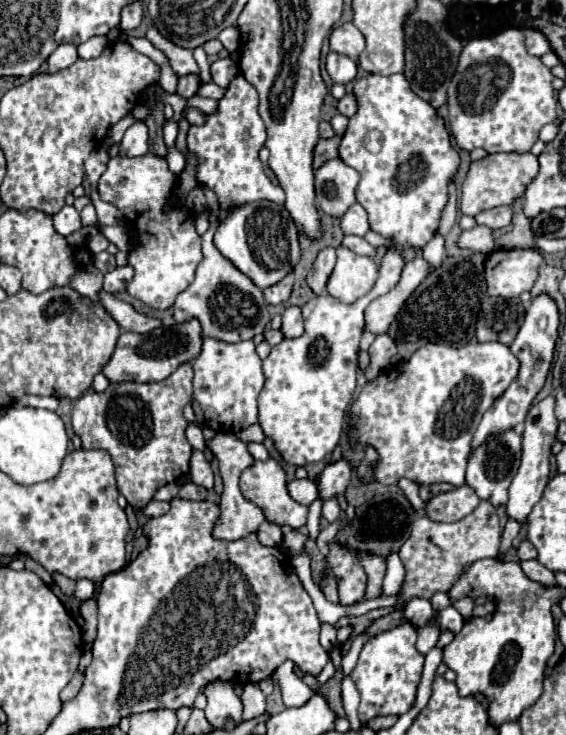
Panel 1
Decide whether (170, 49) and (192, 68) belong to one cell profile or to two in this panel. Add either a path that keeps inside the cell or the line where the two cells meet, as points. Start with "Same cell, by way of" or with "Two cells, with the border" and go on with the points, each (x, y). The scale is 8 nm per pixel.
Same cell, by way of (190, 62)

